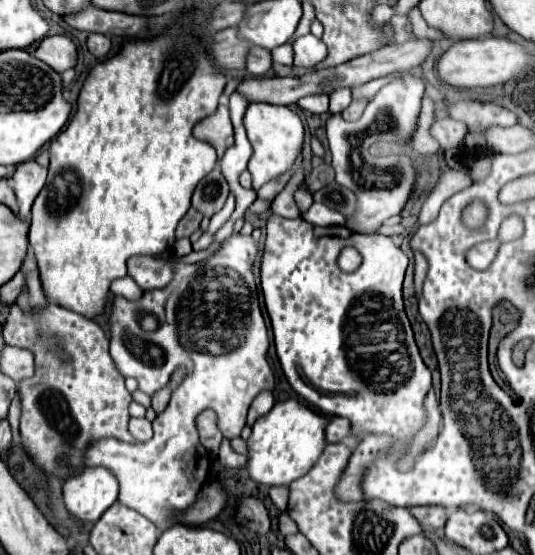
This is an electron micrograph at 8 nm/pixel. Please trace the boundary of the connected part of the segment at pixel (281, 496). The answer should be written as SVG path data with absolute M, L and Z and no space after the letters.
M271 487L269 495L271 495L275 507L277 507L279 511L285 511L287 499L289 499L289 489L287 489L287 487Z

